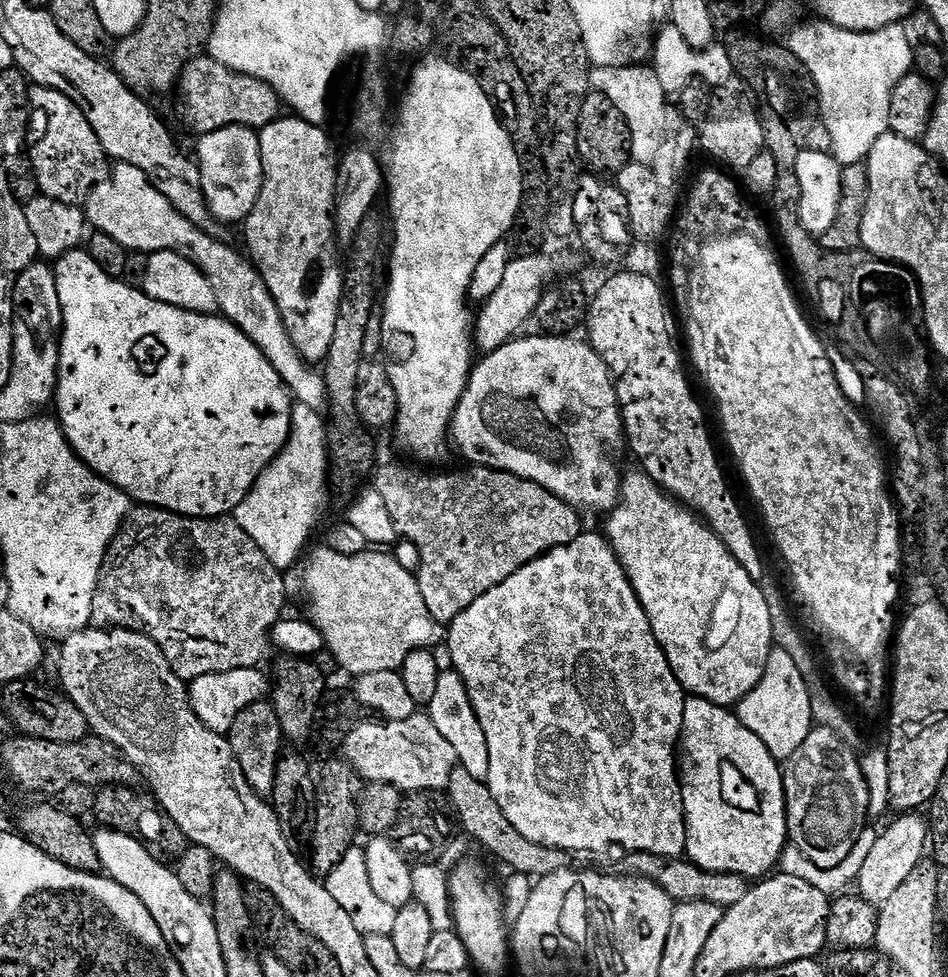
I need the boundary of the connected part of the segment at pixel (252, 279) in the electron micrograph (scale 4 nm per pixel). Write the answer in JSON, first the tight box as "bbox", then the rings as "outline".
{"bbox":[86,163,329,414],"outline":[[[117,163],[111,169],[108,179],[93,188],[92,195],[87,197],[86,219],[96,232],[105,232],[110,238],[114,238],[114,242],[118,242],[123,248],[128,249],[129,253],[177,252],[182,258],[186,258],[194,266],[198,266],[198,270],[202,270],[202,274],[206,274],[210,286],[214,286],[214,295],[218,298],[218,306],[224,319],[229,320],[234,326],[238,326],[238,330],[242,330],[242,334],[246,334],[246,338],[250,338],[250,342],[254,342],[254,346],[258,346],[258,350],[262,350],[262,354],[266,354],[266,362],[270,362],[270,366],[274,366],[274,370],[278,370],[278,378],[282,378],[293,401],[302,406],[310,406],[310,410],[321,414],[329,411],[328,391],[324,377],[298,354],[298,346],[294,346],[294,338],[290,338],[290,330],[286,330],[286,322],[282,322],[282,314],[278,310],[276,300],[270,294],[256,265],[243,251],[235,252],[230,245],[215,240],[211,236],[213,234],[211,231],[194,226],[194,222],[187,220],[173,206],[170,198],[166,198],[166,194],[162,194],[152,185],[151,178],[142,174],[142,170],[138,170],[138,166]]]}

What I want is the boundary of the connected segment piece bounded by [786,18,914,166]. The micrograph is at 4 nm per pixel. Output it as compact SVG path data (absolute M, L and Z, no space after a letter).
M819 18L813 21L813 24L804 24L801 28L794 29L792 37L786 40L787 47L792 49L792 53L803 62L808 73L814 78L820 95L822 128L828 131L828 136L832 139L832 155L842 166L863 164L878 138L890 131L890 100L904 76L913 71L914 44L908 41L908 32L900 24L892 24L888 28L873 32L855 32L842 30Z

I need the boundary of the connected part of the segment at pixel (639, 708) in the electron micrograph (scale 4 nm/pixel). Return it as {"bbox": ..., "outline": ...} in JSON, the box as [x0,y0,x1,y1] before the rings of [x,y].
{"bbox":[446,531,686,858],"outline":[[[585,531],[574,542],[570,542],[567,548],[556,548],[553,552],[547,552],[544,556],[539,556],[534,562],[522,566],[522,570],[510,574],[510,578],[506,578],[506,582],[502,582],[498,586],[494,586],[494,590],[482,594],[482,598],[478,598],[478,602],[474,602],[466,610],[462,610],[462,614],[454,617],[452,623],[447,625],[446,628],[447,644],[448,656],[452,659],[451,667],[462,678],[462,682],[470,694],[470,702],[478,714],[478,722],[482,722],[482,734],[486,734],[486,750],[490,750],[490,774],[486,781],[488,789],[490,794],[494,794],[494,802],[498,802],[498,806],[502,806],[502,814],[506,814],[510,826],[514,826],[518,830],[518,834],[522,834],[522,838],[547,848],[566,850],[573,854],[600,852],[603,848],[610,847],[611,844],[617,844],[618,847],[625,848],[628,852],[648,852],[647,855],[649,857],[680,858],[685,855],[686,818],[684,817],[682,776],[678,771],[678,745],[681,743],[682,733],[684,732],[684,701],[686,693],[674,674],[674,670],[668,661],[668,655],[664,653],[662,646],[656,640],[654,630],[650,626],[650,618],[646,614],[644,607],[641,606],[634,586],[628,581],[626,570],[620,565],[620,559],[616,557],[616,552],[613,550],[612,545],[608,543],[603,535],[597,534],[595,536],[594,533]]]}

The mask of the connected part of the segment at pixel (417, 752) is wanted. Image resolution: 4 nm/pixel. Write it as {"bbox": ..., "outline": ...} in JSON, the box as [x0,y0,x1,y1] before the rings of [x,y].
{"bbox":[342,714,458,794],"outline":[[[417,714],[415,716],[411,716],[410,718],[406,718],[405,720],[395,721],[394,726],[388,722],[376,723],[380,724],[372,725],[371,722],[359,724],[358,727],[348,735],[348,737],[346,738],[346,742],[342,746],[343,759],[347,760],[348,763],[351,764],[352,767],[355,768],[356,771],[360,773],[361,777],[363,777],[365,781],[374,784],[389,784],[390,786],[394,786],[395,788],[400,789],[400,791],[405,794],[409,792],[423,792],[425,790],[447,789],[448,783],[450,782],[450,774],[456,767],[458,767],[458,761],[456,759],[456,755],[454,754],[454,750],[446,742],[446,738],[442,738],[442,734],[438,732],[438,726],[434,726],[432,724],[431,716],[427,714]]]}

